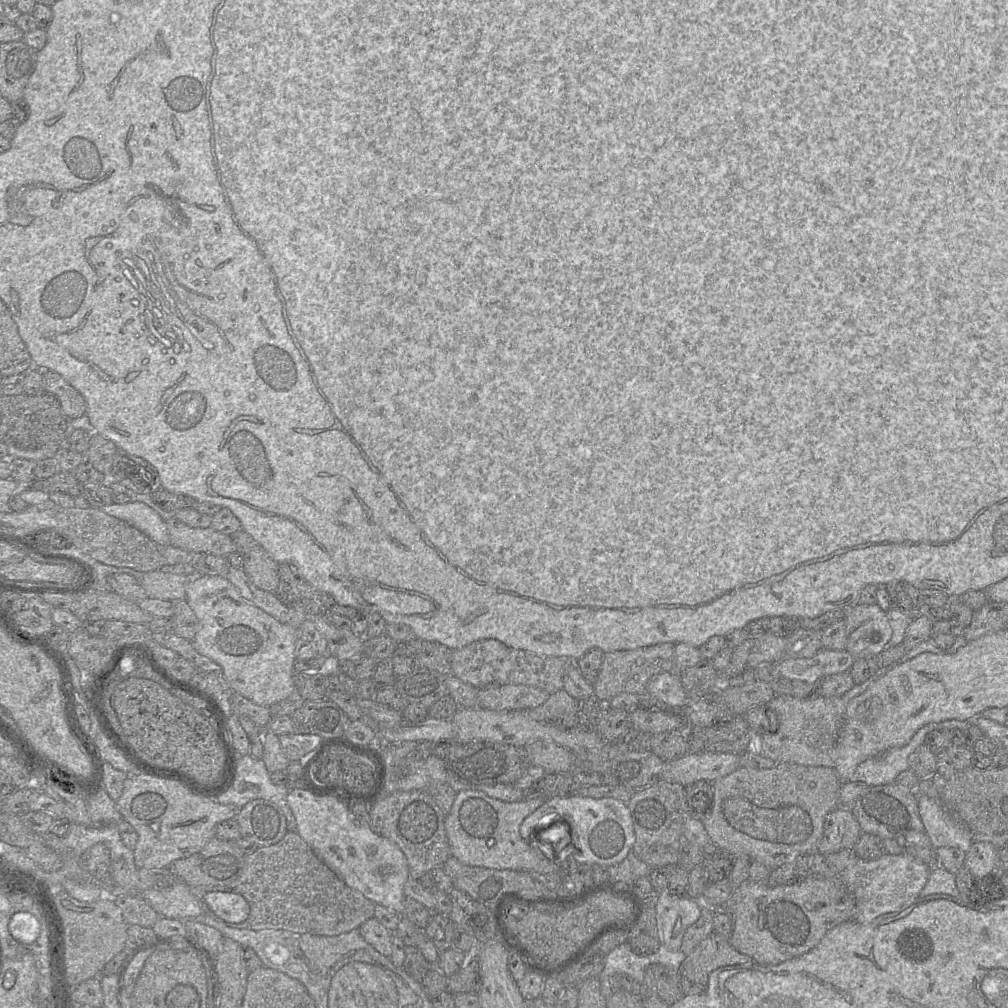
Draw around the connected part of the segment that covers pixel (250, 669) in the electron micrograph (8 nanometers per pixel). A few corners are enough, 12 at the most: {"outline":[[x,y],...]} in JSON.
{"outline":[[196,575],[192,645],[232,691],[295,695],[297,628],[226,577]]}

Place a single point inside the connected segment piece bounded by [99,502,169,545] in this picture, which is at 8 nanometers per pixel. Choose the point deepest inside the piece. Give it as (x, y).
(139, 515)

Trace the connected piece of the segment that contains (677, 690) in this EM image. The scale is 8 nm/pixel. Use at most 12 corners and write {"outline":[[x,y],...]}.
{"outline":[[679,673],[653,676],[646,692],[661,708],[689,702]]}

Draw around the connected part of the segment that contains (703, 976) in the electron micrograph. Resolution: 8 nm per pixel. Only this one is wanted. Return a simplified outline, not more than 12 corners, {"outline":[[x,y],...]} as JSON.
{"outline":[[712,933],[680,967],[682,978],[707,986],[723,966],[753,962]]}

